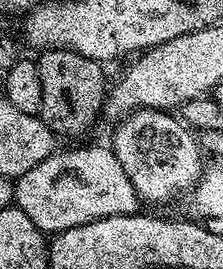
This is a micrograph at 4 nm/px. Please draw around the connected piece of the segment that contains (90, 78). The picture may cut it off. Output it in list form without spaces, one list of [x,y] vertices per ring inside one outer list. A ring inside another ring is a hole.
[[[49,48],[39,53],[36,65],[38,66],[38,78],[42,78],[42,110],[40,111],[39,117],[43,120],[44,125],[47,126],[51,132],[55,132],[57,137],[60,138],[64,138],[64,136],[80,136],[83,132],[90,131],[91,128],[95,126],[96,119],[101,119],[102,109],[106,99],[106,83],[104,84],[104,72],[100,69],[103,68],[101,61],[86,58],[82,54],[78,54],[69,48]]]

